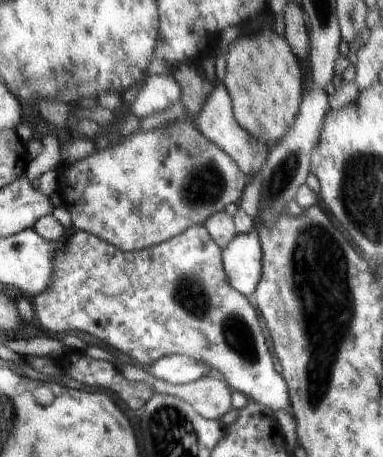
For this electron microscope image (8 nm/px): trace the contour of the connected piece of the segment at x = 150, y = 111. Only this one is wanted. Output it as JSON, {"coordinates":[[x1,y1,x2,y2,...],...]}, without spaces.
{"coordinates":[[176,75,147,76,142,83,137,98,129,103,127,112,138,118,150,117,174,103,181,101,181,89,175,80]]}

